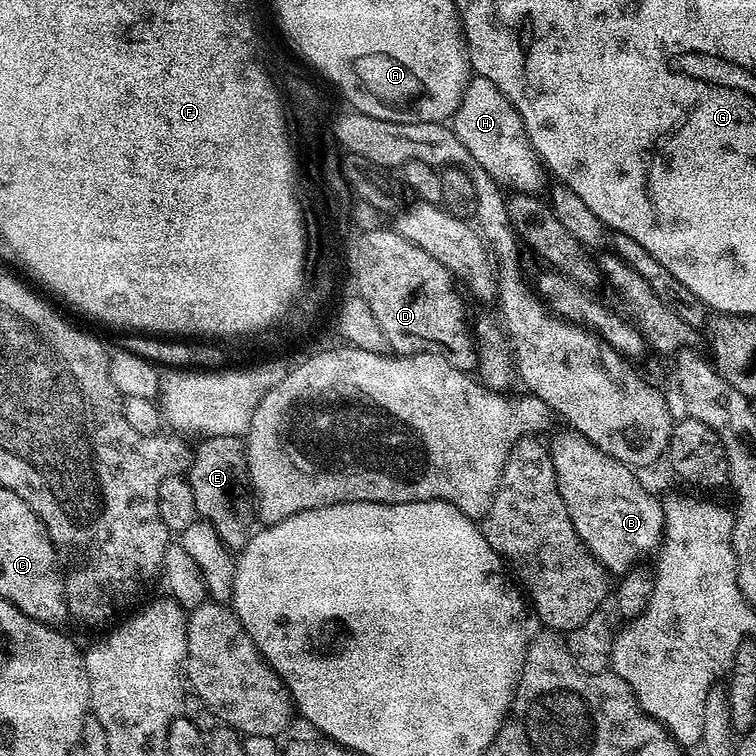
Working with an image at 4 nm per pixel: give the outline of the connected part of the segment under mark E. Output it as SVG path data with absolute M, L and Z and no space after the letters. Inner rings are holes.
M206 436L199 442L201 444L195 445L192 453L192 465L188 467L186 473L190 489L194 494L194 506L197 507L198 517L216 528L216 533L224 540L228 549L245 548L248 544L248 536L244 534L236 536L240 532L240 523L248 524L251 520L257 519L254 497L250 491L248 479L248 454L245 441L239 436Z

